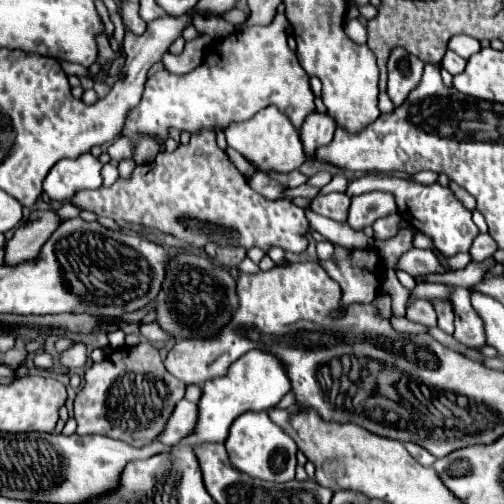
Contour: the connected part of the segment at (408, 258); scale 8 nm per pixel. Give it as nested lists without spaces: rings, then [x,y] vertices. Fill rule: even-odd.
[[[412,248],[408,250],[396,264],[396,268],[406,270],[410,276],[426,276],[426,274],[446,274],[450,270],[446,270],[436,256],[430,250],[420,250],[420,248]]]

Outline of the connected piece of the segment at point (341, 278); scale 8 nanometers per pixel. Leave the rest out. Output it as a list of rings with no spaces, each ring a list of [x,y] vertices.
[[[336,248],[334,260],[320,264],[336,282],[340,282],[344,306],[352,302],[374,302],[374,296],[380,290],[380,270],[384,270],[376,250],[350,252],[346,248]]]

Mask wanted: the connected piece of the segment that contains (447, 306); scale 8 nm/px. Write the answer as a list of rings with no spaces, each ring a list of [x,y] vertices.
[[[428,298],[428,302],[434,306],[438,314],[438,328],[446,334],[452,334],[454,330],[454,310],[452,304],[446,298]]]

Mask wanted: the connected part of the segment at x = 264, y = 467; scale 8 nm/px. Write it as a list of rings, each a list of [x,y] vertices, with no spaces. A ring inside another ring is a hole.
[[[248,412],[236,418],[230,426],[230,434],[224,442],[230,462],[240,470],[250,474],[252,478],[268,480],[276,483],[287,482],[295,478],[297,457],[294,440],[284,434],[270,418],[268,412]]]

